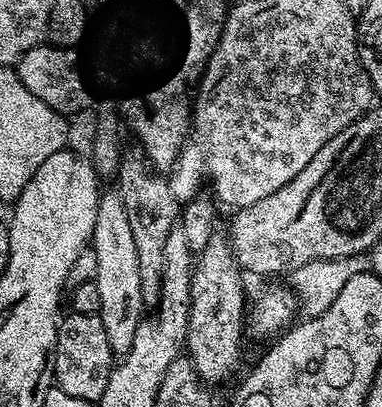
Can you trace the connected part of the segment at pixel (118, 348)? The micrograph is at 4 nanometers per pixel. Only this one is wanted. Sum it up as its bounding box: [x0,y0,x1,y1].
[90,190,146,358]

